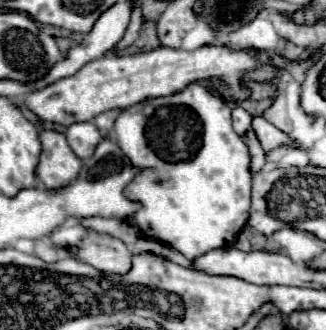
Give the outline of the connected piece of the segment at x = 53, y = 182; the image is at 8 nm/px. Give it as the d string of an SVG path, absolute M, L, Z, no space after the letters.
M40 129L42 153L36 167L36 179L48 189L56 189L56 185L68 185L76 173L80 173L82 161L70 149L64 133Z

